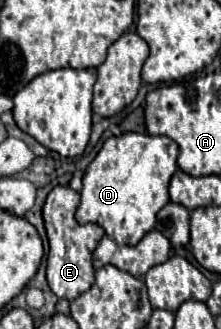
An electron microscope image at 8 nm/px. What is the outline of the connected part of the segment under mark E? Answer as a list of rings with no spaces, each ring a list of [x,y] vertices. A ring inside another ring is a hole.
[[[55,186],[43,206],[43,220],[49,240],[47,256],[47,282],[49,288],[65,300],[77,298],[81,292],[89,290],[93,284],[93,264],[91,256],[99,240],[105,236],[105,230],[99,224],[77,224],[73,214],[79,206],[79,194],[69,186]]]

